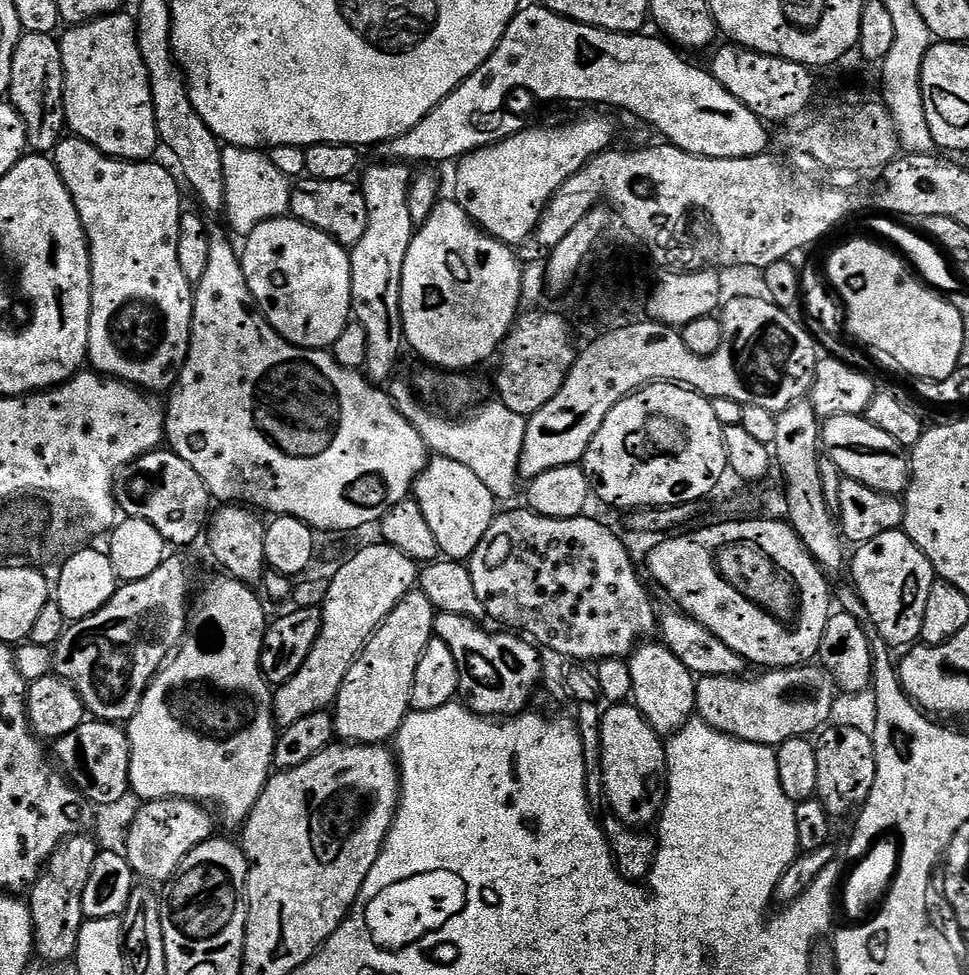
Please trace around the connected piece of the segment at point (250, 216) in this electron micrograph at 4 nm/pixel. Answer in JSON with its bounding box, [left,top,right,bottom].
[222,148,293,238]

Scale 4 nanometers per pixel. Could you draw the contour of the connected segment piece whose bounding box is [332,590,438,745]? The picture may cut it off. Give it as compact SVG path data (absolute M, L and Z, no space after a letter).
M421 590L407 592L398 602L398 606L390 610L388 617L368 640L367 646L360 651L360 657L350 666L336 695L332 727L341 741L349 744L383 745L395 737L412 708L414 670L418 670L418 658L422 658L422 650L426 650L426 646L434 639L437 615L438 612L433 608L430 598Z

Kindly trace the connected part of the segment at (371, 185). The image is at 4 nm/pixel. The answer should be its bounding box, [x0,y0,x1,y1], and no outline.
[350,162,414,386]

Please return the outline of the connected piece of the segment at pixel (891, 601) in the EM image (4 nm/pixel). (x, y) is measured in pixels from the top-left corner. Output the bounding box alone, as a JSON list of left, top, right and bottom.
[850,530,938,648]

